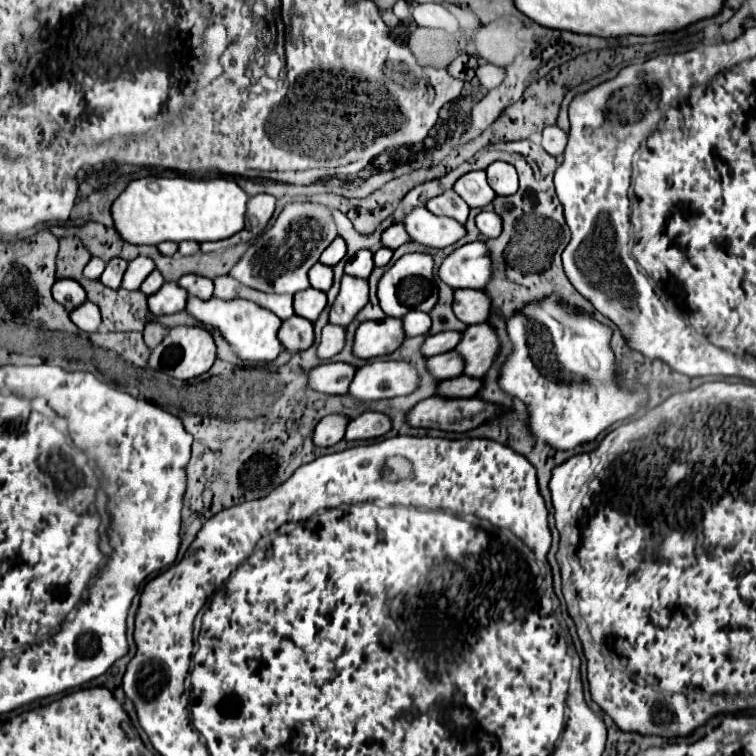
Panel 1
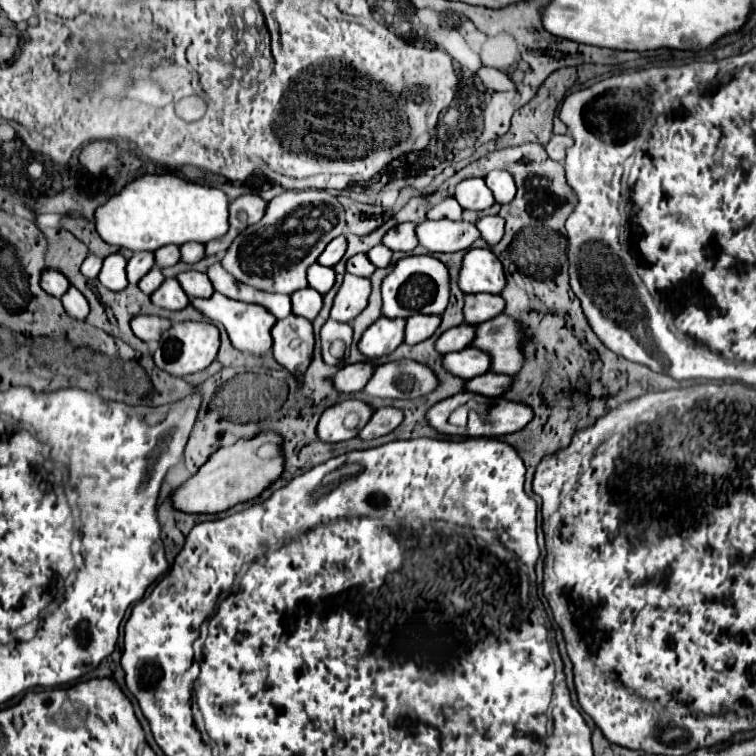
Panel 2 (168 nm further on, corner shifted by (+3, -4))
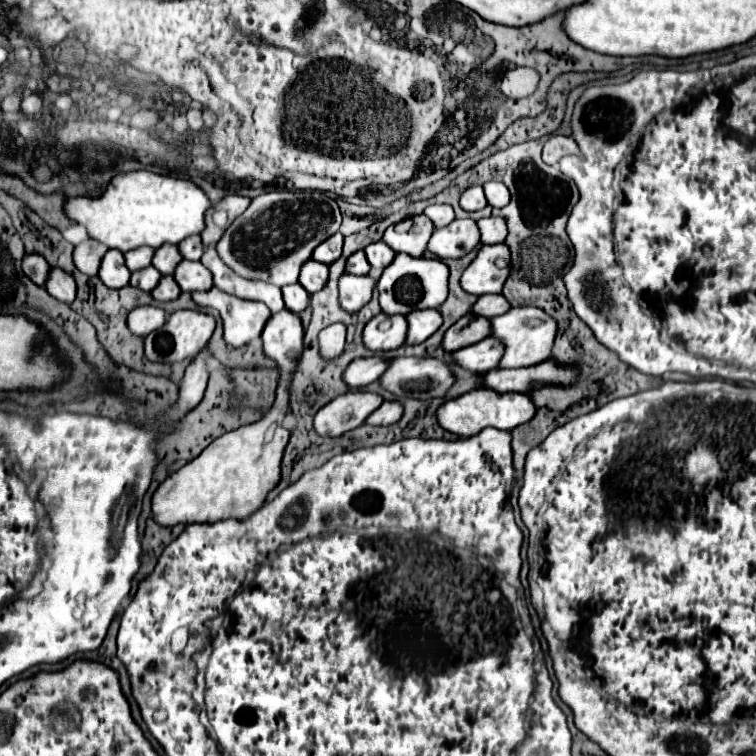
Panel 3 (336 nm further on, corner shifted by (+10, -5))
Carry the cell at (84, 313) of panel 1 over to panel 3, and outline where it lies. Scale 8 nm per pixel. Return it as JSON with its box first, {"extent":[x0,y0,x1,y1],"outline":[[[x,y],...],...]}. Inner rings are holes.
{"extent":[46,268,76,304],"outline":[[[52,268],[48,282],[46,282],[46,290],[48,294],[52,294],[54,298],[58,298],[64,304],[72,304],[76,298],[76,282],[70,274],[66,274],[60,268]]]}

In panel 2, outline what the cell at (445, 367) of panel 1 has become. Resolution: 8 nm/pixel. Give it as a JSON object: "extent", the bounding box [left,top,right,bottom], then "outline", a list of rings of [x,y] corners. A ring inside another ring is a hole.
{"extent":[443,347,491,381],"outline":[[[467,347],[463,351],[445,355],[443,363],[449,369],[449,373],[469,381],[469,379],[473,379],[477,375],[487,373],[489,365],[491,365],[491,359],[489,359],[489,355],[485,351],[475,349],[475,347]]]}

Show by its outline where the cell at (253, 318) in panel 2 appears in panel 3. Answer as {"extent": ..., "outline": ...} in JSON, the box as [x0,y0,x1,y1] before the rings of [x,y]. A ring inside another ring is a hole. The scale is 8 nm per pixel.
{"extent":[192,288,272,348],"outline":[[[216,288],[208,292],[194,292],[192,300],[198,306],[214,308],[220,312],[224,324],[224,340],[232,348],[240,348],[260,338],[264,324],[272,312],[262,302],[242,300],[230,294],[224,294]]]}

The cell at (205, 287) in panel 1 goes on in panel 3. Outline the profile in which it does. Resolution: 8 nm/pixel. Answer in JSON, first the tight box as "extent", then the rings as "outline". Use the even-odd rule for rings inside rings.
{"extent":[174,260,212,292],"outline":[[[182,260],[174,272],[174,280],[182,288],[182,292],[194,292],[194,290],[210,290],[212,274],[202,266],[202,262],[190,262]]]}

